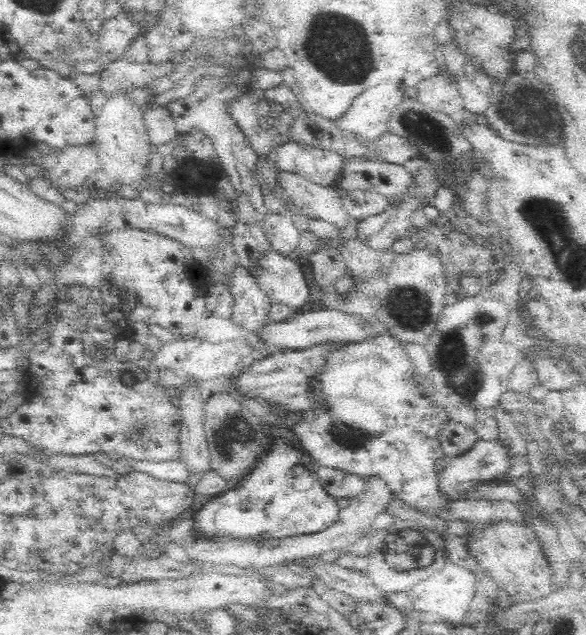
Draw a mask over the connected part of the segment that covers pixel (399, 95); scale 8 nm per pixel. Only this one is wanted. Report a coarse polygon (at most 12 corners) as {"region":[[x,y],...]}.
{"region":[[372,88],[335,122],[344,131],[379,141],[388,115],[405,94]]}

